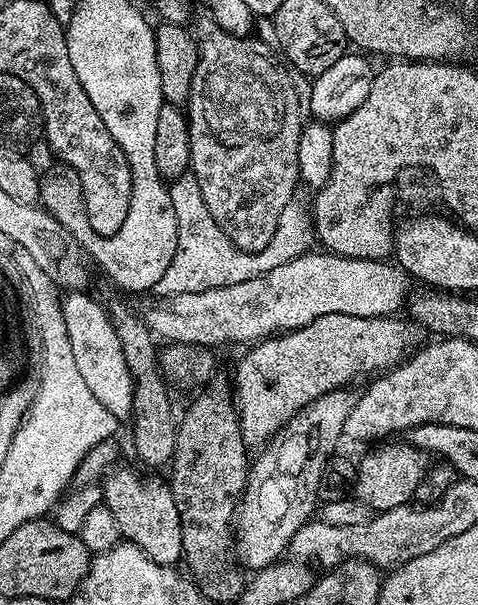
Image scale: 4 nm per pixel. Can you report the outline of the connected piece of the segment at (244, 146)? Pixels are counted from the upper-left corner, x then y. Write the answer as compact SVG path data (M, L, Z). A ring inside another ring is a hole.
M204 17L195 29L193 27L193 38L199 49L199 64L197 69L193 69L189 97L185 104L187 126L191 128L189 171L195 175L201 187L209 213L233 245L249 252L263 250L273 238L278 217L296 198L295 186L299 187L301 183L298 139L304 129L305 119L299 116L301 108L290 80L292 72L281 62L270 42L267 44L256 37L225 33L225 29L218 27L210 17Z

